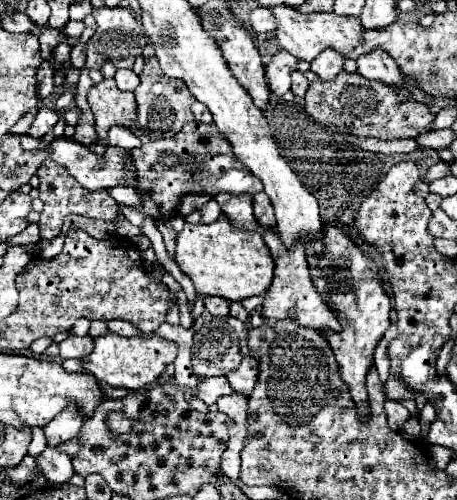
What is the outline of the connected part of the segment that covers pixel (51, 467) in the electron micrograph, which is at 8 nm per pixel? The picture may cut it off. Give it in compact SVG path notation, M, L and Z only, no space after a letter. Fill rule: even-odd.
M47 448L37 458L37 464L45 472L47 480L51 480L51 482L63 484L63 482L67 482L75 474L73 464L71 464L71 458L65 452L59 452L57 448Z

